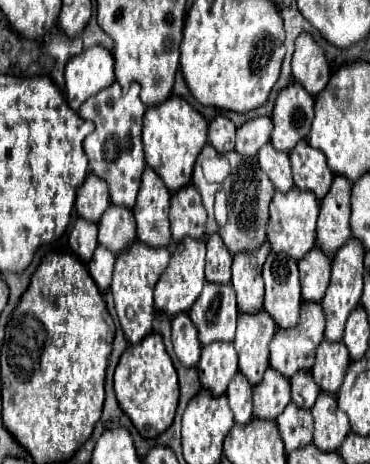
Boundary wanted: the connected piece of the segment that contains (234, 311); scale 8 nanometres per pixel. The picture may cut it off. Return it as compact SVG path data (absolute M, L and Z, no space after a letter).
M207 282L201 296L191 306L189 316L199 332L199 342L203 346L211 342L233 342L239 308L231 284Z

